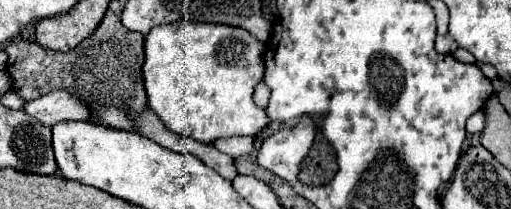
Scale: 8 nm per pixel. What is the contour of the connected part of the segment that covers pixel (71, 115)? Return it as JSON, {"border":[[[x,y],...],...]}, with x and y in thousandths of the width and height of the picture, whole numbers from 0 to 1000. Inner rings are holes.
{"border":[[[102,431],[90,459],[51,488],[43,526],[59,536],[59,555],[70,555],[90,603],[106,603],[110,584],[121,584],[121,574],[176,574],[180,565],[176,526],[145,450],[129,431]]]}

